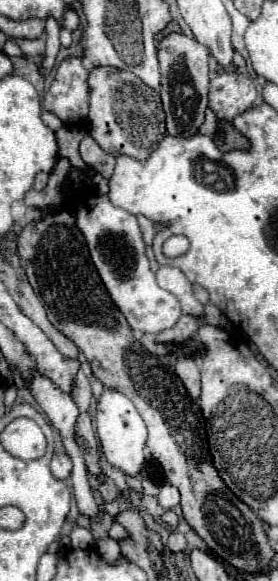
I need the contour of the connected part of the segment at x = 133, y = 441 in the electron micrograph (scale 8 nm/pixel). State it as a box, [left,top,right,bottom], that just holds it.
[97,389,147,475]

